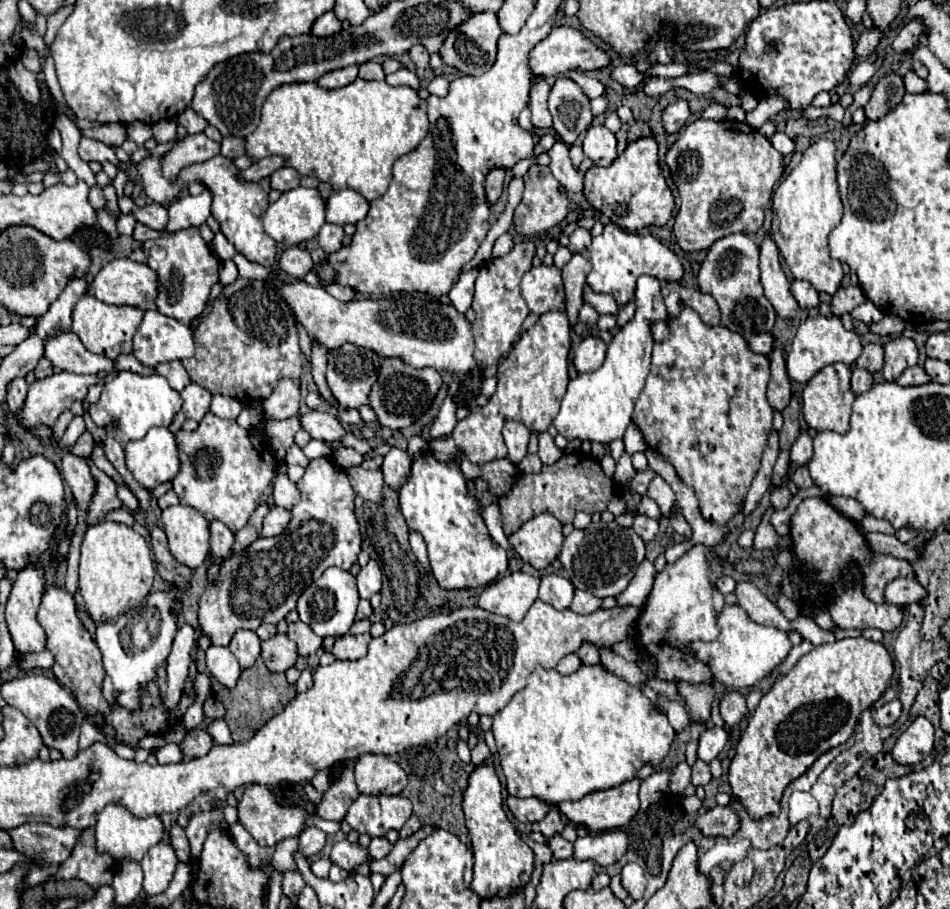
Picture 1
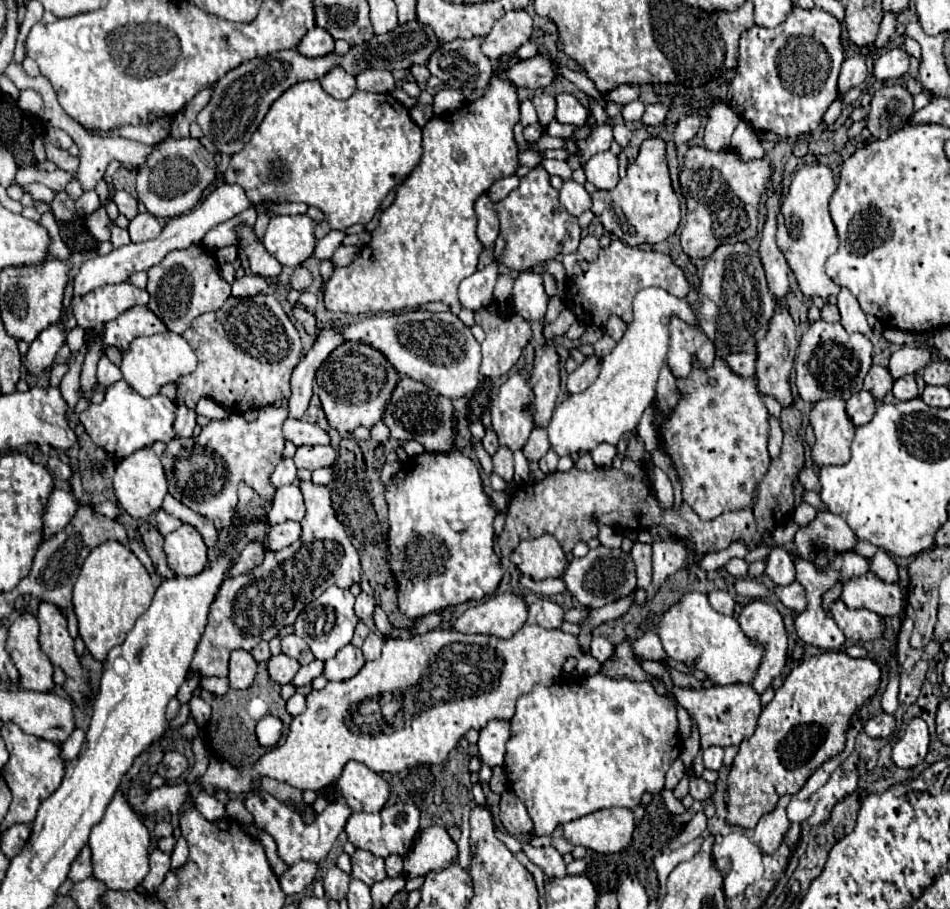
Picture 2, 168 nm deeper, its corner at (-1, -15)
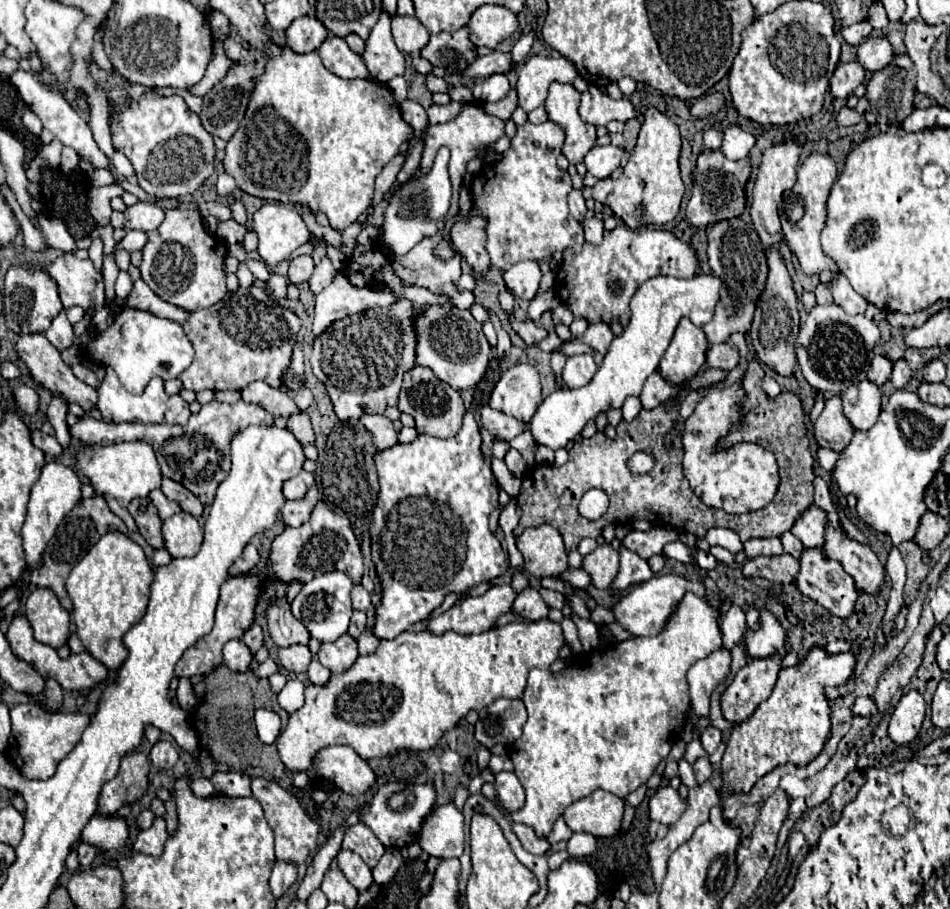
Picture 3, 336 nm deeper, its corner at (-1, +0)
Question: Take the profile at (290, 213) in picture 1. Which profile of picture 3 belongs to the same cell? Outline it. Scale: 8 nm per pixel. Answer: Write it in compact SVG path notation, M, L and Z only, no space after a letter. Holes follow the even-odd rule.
M265 202L253 214L253 230L259 236L257 250L269 266L287 260L293 250L311 238L299 212L281 202Z

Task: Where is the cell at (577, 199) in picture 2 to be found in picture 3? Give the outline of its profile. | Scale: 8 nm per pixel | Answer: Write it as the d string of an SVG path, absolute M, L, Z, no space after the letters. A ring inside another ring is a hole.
M571 190L571 194L569 194L569 210L579 222L583 222L587 206L585 206L585 198L583 198L581 190Z

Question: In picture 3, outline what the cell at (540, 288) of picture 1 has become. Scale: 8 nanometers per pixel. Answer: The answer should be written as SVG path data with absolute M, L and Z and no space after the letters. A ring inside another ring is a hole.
M525 260L505 270L503 278L505 278L507 288L513 292L513 296L521 300L533 300L539 290L541 270L535 260Z

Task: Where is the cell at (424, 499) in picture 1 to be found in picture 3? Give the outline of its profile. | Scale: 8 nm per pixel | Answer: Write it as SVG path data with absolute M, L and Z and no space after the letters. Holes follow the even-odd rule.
M469 412L465 414L463 428L459 430L457 436L447 438L447 440L439 440L439 438L433 438L433 436L419 434L411 444L395 444L389 450L377 452L375 466L377 466L381 490L379 490L379 498L377 498L373 516L371 516L371 542L373 542L373 562L375 562L375 568L377 568L377 574L381 578L381 586L383 586L383 598L381 598L381 604L377 608L377 622L373 626L373 632L375 632L377 638L387 638L389 640L389 638L395 638L401 632L413 628L413 624L425 620L429 616L429 612L433 612L437 606L441 606L441 602L447 594L465 592L465 590L469 590L471 586L475 586L479 582L489 582L497 576L505 574L505 570L509 568L509 562L507 562L507 556L505 556L497 536L489 530L489 514L499 504L499 500L497 500L499 486L497 486L497 480L491 472L491 466L485 464L485 460L481 456L481 436L479 436L479 426L477 426L473 414L469 414Z

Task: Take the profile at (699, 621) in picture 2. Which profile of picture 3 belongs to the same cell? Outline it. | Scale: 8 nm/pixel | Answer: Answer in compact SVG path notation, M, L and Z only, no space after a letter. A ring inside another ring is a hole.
M677 574L653 576L651 580L633 586L629 590L629 594L623 596L615 604L613 612L615 612L617 624L621 624L625 630L629 630L635 636L657 636L665 628L667 620L673 616L673 612L677 610L677 606L681 604L681 600L687 592L693 592L699 598L705 598L705 586L701 582L691 582L691 580L677 576Z

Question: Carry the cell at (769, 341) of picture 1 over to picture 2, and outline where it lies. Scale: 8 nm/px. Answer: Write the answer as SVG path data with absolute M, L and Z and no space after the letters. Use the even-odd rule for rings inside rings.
M731 353L727 357L723 357L723 361L727 363L727 367L731 367L731 371L735 371L735 375L739 377L755 377L755 353Z

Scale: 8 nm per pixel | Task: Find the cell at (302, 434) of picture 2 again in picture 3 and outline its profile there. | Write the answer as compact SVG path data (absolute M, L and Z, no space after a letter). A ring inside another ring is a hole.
M251 382L243 392L241 392L243 400L245 402L253 402L253 404L259 404L263 408L267 408L271 414L275 416L283 416L283 418L289 418L293 414L299 414L299 408L295 406L295 402L279 392L277 388L271 388L263 382Z

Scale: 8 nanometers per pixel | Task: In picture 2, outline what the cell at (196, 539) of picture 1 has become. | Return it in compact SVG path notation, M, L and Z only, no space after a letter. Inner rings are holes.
M181 525L165 537L165 553L175 575L197 575L209 565L207 547L191 525Z

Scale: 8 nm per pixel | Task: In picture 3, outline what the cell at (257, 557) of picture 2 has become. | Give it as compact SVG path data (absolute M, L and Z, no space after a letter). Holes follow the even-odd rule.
M253 542L247 544L247 548L243 550L243 554L239 556L239 560L235 560L229 568L229 574L231 576L237 576L237 574L245 574L249 572L255 564L259 562L259 552L257 552L257 546Z

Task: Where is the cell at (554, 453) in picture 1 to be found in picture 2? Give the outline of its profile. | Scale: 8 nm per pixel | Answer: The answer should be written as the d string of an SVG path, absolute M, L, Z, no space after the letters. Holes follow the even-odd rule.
M535 427L523 447L523 453L529 461L539 461L545 453L549 451L549 441L547 441L547 431L543 427Z

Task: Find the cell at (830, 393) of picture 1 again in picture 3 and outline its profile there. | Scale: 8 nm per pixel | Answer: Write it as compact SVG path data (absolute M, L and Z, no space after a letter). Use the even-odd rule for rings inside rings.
M833 396L825 400L825 408L815 422L815 440L819 448L831 448L835 452L841 452L853 436L853 424L843 414L843 402L841 396Z

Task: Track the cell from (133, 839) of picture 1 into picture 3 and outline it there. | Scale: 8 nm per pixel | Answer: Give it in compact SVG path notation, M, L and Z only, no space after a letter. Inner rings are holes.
M95 814L81 832L81 840L95 846L101 858L117 868L117 862L131 858L131 838L129 822L123 816L103 816Z

